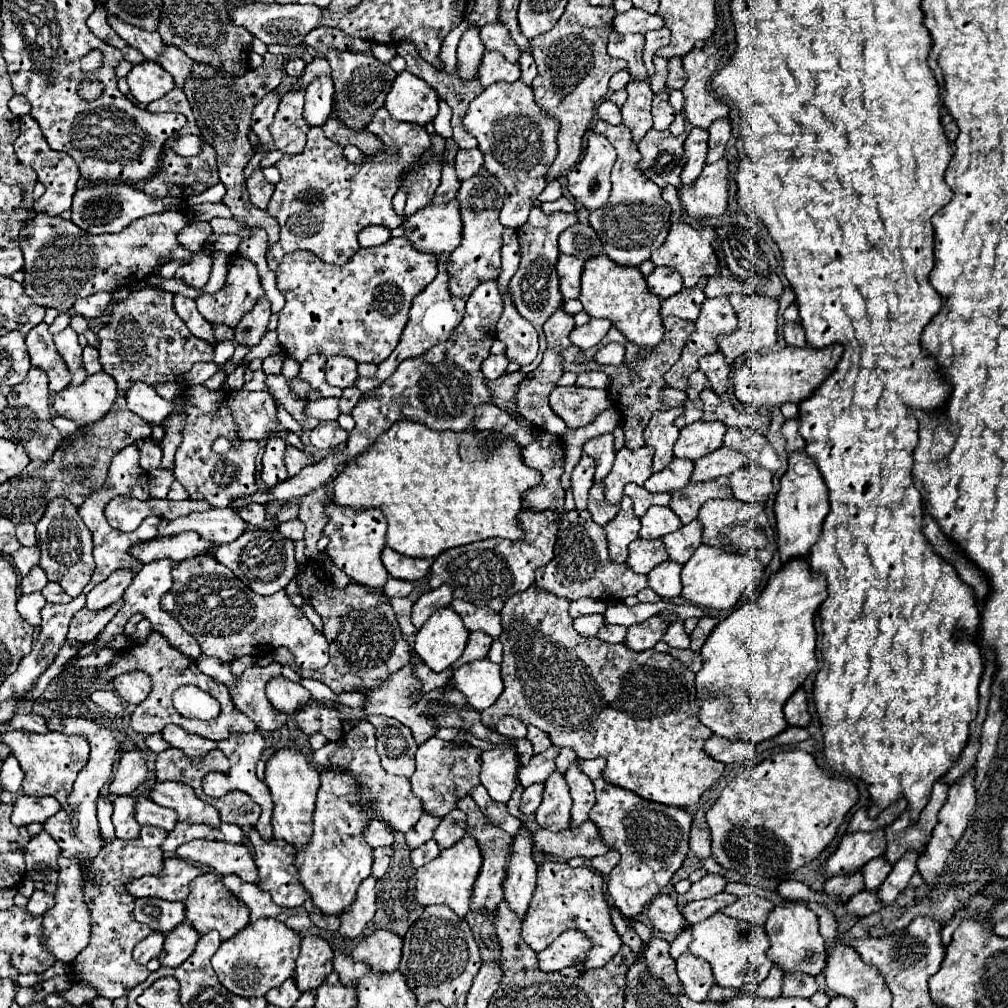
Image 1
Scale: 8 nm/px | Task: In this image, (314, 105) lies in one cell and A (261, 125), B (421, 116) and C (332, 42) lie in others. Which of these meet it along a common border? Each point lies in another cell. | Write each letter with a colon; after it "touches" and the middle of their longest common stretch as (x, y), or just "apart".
A: apart
B: apart
C: apart

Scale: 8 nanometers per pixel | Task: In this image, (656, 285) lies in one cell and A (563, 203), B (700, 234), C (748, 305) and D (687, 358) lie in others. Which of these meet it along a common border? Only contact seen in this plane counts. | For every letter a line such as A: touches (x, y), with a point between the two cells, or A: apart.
A: apart
B: touches (675, 271)
C: apart
D: apart

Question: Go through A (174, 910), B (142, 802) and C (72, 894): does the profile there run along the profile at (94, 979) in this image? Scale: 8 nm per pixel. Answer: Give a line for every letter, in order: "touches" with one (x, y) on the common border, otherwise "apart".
A: touches (137, 920)
B: touches (155, 827)
C: touches (88, 914)

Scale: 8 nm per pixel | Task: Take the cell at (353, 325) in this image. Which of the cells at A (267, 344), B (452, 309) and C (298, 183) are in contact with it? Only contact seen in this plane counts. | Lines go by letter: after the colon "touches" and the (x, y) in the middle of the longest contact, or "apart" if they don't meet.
A: touches (279, 341)
B: touches (410, 309)
C: touches (318, 256)

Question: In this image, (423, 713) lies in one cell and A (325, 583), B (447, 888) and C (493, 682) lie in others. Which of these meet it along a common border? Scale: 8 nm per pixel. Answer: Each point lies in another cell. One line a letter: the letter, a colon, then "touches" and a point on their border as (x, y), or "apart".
A: touches (388, 679)
B: apart
C: touches (461, 695)

